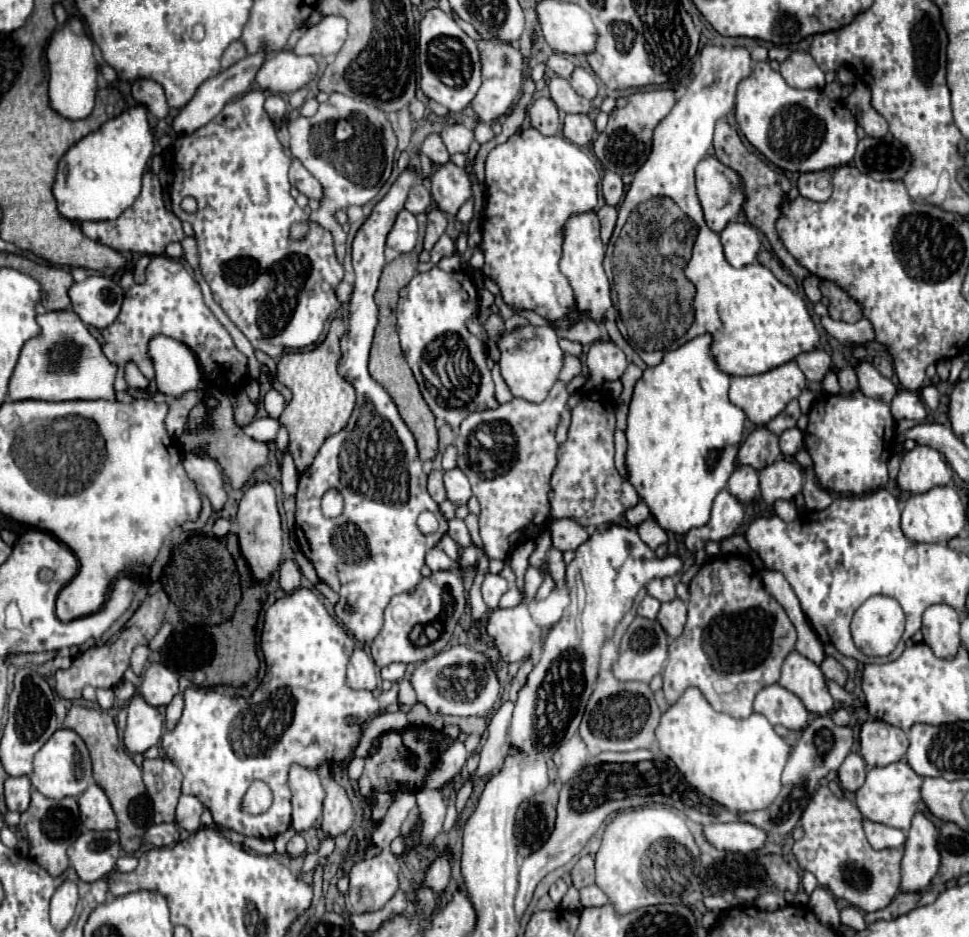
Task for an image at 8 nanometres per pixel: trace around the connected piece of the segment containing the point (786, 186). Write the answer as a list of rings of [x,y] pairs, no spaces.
[[[721,119],[721,123],[717,123],[717,127],[715,127],[713,147],[715,147],[715,157],[717,157],[721,163],[733,167],[733,169],[741,175],[741,179],[743,179],[745,195],[747,195],[747,201],[745,201],[743,211],[745,211],[745,215],[747,215],[747,221],[749,221],[753,227],[757,227],[761,233],[765,233],[765,237],[769,239],[771,247],[773,247],[773,253],[775,253],[775,255],[779,257],[779,261],[793,273],[793,277],[795,277],[797,281],[803,281],[805,277],[809,277],[811,273],[809,273],[805,267],[801,267],[801,265],[791,257],[791,253],[785,249],[785,245],[781,243],[781,239],[779,239],[779,235],[777,235],[777,231],[775,231],[775,223],[777,223],[777,219],[781,217],[781,205],[783,205],[783,201],[785,201],[785,197],[787,197],[787,193],[789,193],[789,189],[791,189],[789,179],[787,179],[783,173],[773,171],[765,161],[761,161],[755,153],[751,153],[751,151],[743,145],[739,133],[737,133],[725,119]]]

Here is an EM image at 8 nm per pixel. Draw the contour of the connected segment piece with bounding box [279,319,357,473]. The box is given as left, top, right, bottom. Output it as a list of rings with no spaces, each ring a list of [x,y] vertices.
[[[333,319],[329,333],[321,345],[301,351],[301,353],[285,353],[279,361],[279,381],[287,385],[293,393],[291,403],[281,413],[281,423],[289,431],[289,453],[295,461],[299,473],[303,473],[317,455],[319,447],[329,435],[339,433],[353,409],[355,409],[355,389],[337,373],[337,363],[341,359],[339,341],[345,335],[345,325],[341,319]]]

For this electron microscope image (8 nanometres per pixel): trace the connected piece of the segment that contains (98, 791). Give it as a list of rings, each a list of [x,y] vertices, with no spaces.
[[[97,783],[89,785],[89,789],[79,797],[79,809],[81,809],[81,823],[87,829],[93,831],[117,829],[117,819],[109,805],[109,799]]]

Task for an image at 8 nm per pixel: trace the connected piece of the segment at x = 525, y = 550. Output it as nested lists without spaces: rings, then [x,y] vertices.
[[[527,541],[527,543],[521,543],[521,545],[517,545],[515,549],[513,549],[513,553],[509,555],[509,565],[511,565],[511,569],[515,571],[515,575],[517,575],[517,587],[519,589],[523,589],[523,575],[525,575],[525,571],[527,571],[527,567],[529,567],[529,555],[533,553],[533,549],[535,549],[535,543],[533,541]]]

